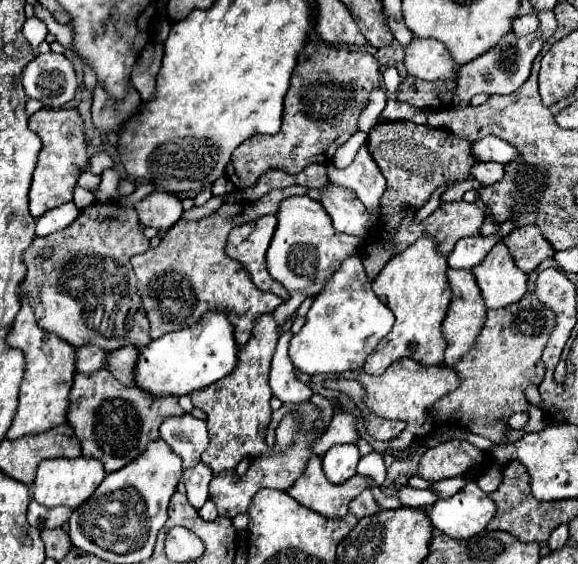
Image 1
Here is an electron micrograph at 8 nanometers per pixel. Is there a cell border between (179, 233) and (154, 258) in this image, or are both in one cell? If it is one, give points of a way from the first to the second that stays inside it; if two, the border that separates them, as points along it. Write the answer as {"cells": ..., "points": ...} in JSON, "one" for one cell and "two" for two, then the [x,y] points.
{"cells":"one","points":[[170,246]]}

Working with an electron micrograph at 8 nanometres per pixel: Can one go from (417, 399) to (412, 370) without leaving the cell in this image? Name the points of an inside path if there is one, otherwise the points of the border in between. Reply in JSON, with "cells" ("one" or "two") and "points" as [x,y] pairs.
{"cells":"one","points":[[414,385]]}

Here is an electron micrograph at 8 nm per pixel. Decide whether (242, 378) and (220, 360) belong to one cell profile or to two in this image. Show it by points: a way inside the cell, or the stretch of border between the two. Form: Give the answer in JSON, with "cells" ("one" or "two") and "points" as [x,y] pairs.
{"cells":"two","points":[[195,391],[215,384],[217,381],[223,380],[223,377],[228,377],[231,373],[234,373],[234,370],[238,368],[240,348]]}

